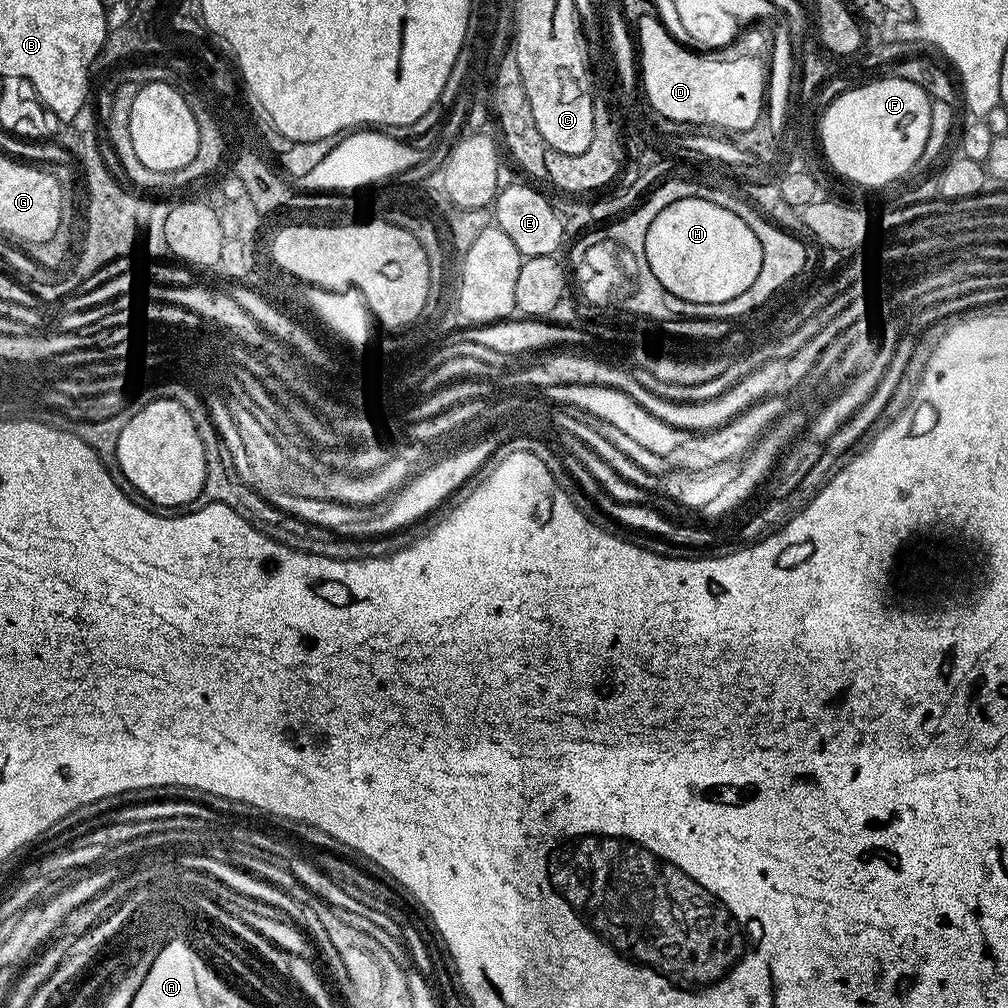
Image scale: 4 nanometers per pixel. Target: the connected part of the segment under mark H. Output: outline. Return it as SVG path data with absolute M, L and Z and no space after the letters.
M678 200L666 206L650 224L650 234L646 234L642 250L648 260L652 260L656 276L660 276L672 292L680 292L680 296L688 296L688 300L728 300L728 296L736 296L736 292L748 284L757 258L756 248L752 230L737 214L720 205L712 208L712 204L700 204L700 200Z

